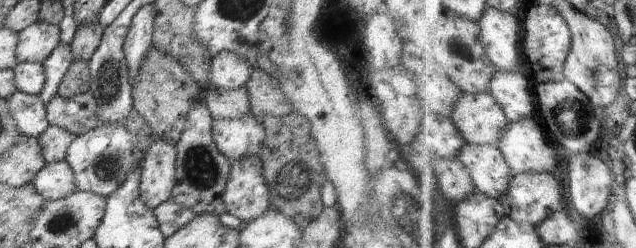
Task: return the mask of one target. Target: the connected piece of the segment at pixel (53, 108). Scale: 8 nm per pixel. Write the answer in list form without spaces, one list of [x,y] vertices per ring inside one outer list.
[[[81,93],[75,98],[56,94],[46,105],[47,121],[49,126],[60,127],[78,136],[101,125],[95,117],[95,109],[97,101],[91,93]]]

